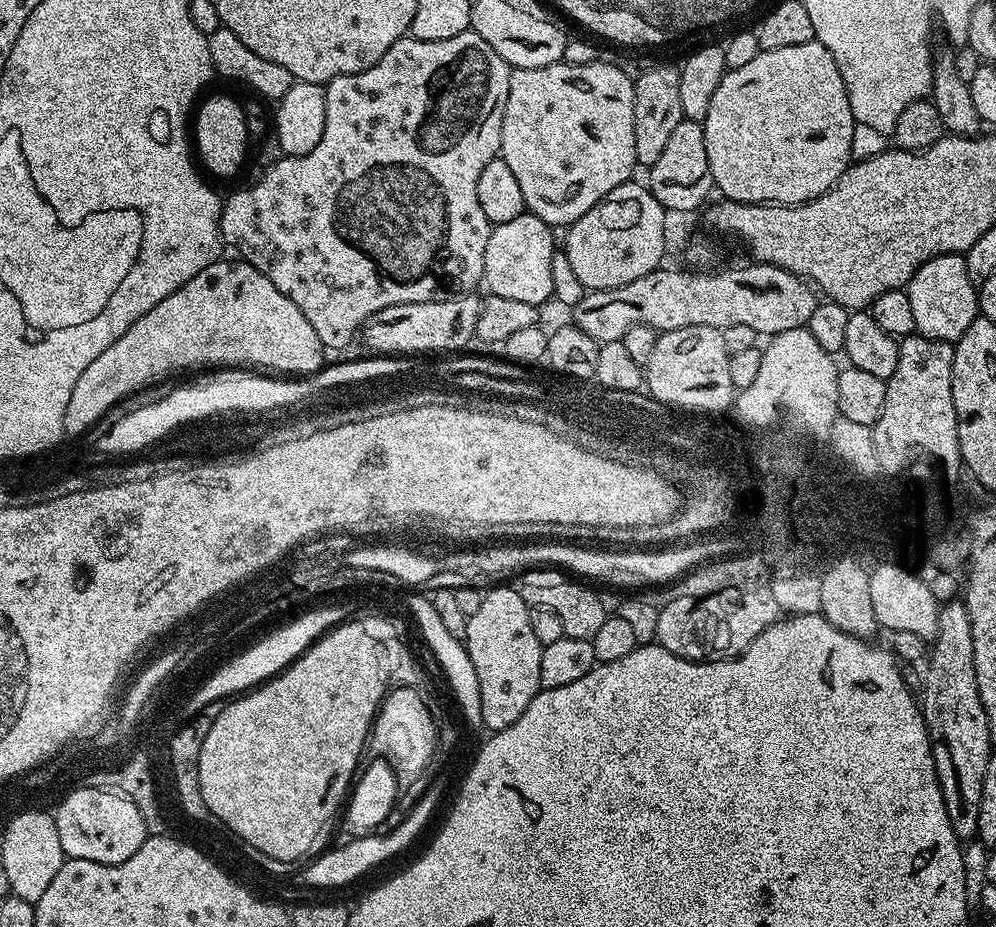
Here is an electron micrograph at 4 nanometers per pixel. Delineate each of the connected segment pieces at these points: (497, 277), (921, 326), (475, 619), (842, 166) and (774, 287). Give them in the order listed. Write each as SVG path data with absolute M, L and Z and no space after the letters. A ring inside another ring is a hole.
M525 214L518 218L513 218L511 222L502 222L495 225L489 231L486 242L486 262L484 263L483 287L491 295L498 298L511 298L517 302L530 302L537 306L543 306L547 300L553 299L554 290L553 263L554 254L558 251L558 244L552 241L553 229L542 218Z
M951 252L930 258L914 273L906 285L910 307L914 313L916 332L926 338L955 342L978 318L978 288L966 274L963 255Z
M515 587L487 589L481 608L468 618L463 643L478 674L483 727L493 733L506 730L506 726L514 726L514 722L522 718L522 710L526 710L542 690L538 678L542 646L530 627L529 604Z
M817 39L806 42L802 46L782 46L782 50L762 50L753 60L746 62L746 66L738 66L737 68L725 71L718 90L714 90L714 98L710 98L710 110L702 123L704 125L704 133L706 134L706 158L710 158L710 174L712 175L713 185L718 189L718 192L721 192L719 195L723 197L723 199L737 200L743 204L805 204L807 200L813 200L822 194L826 194L836 185L838 178L842 178L842 174L848 169L849 163L852 160L850 141L854 139L854 126L857 124L854 114L850 110L850 98L846 94L846 86L842 82L842 74L834 62L830 50L826 50L826 46L822 46Z
M748 262L745 268L728 268L725 272L696 271L700 272L679 272L676 268L661 266L642 278L634 278L634 282L626 286L585 291L582 302L571 309L571 323L600 344L622 340L631 327L639 324L655 329L657 333L682 330L682 326L714 326L721 330L726 326L750 326L757 337L771 338L786 330L805 327L818 303L818 292L813 285L773 264Z

